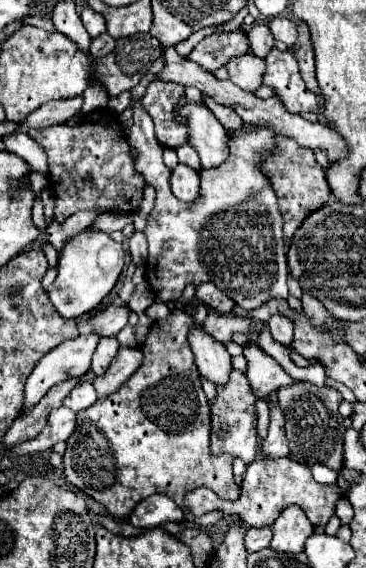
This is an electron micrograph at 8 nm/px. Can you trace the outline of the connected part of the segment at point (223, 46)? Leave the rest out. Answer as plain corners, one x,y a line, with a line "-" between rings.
240,31
218,33
218,35
210,35
204,41
200,41
191,51
188,59
198,63
202,69
210,73
216,73
232,57
244,55
248,47
250,47
250,41

